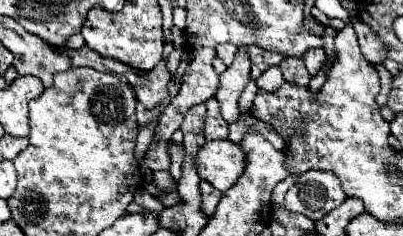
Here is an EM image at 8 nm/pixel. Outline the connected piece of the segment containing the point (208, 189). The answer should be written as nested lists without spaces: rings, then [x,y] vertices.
[[[200,181],[200,193],[202,193],[202,211],[206,217],[212,217],[222,193],[218,189],[214,189],[212,185],[208,185],[206,181]]]

